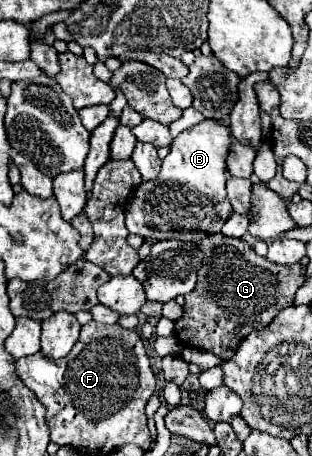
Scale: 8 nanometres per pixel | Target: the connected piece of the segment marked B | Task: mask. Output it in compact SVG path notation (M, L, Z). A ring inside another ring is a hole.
M204 121L186 131L182 131L170 145L170 153L162 161L162 169L156 179L144 181L132 193L128 211L126 211L126 227L130 233L136 233L144 239L160 241L160 239L174 239L178 231L202 231L202 233L218 233L232 213L232 207L226 199L226 155L232 143L230 129L220 125L218 121Z

